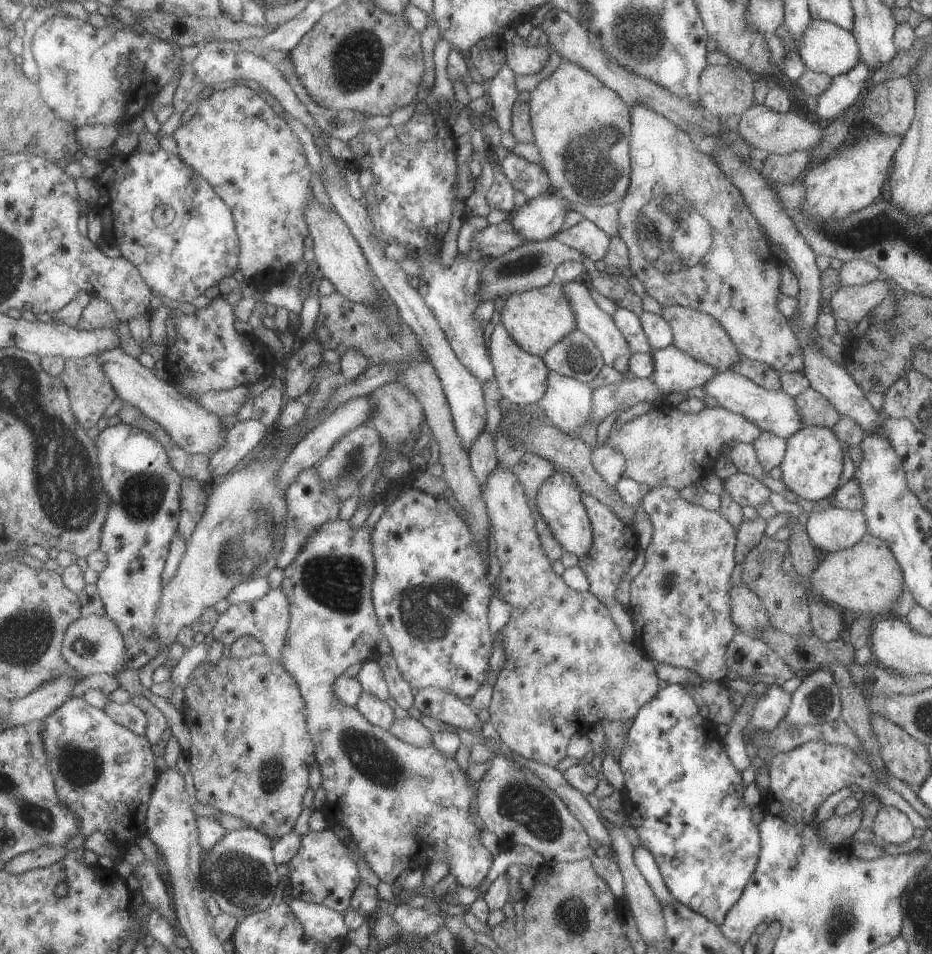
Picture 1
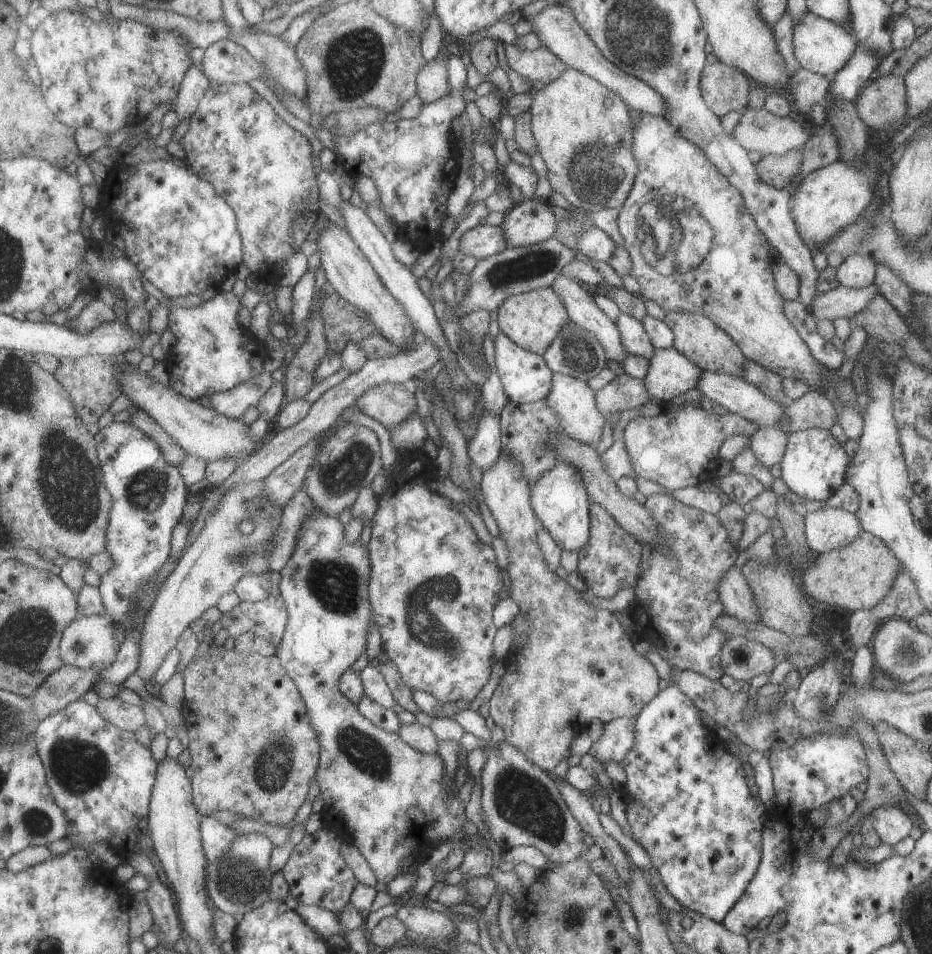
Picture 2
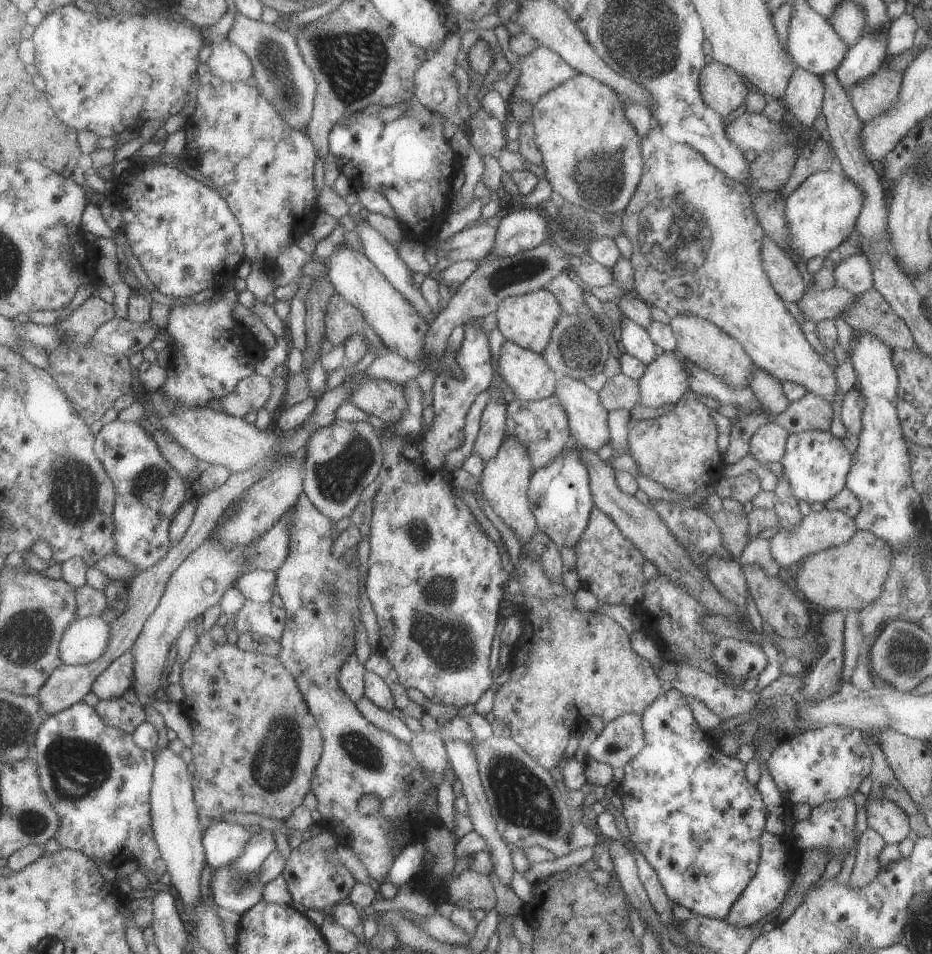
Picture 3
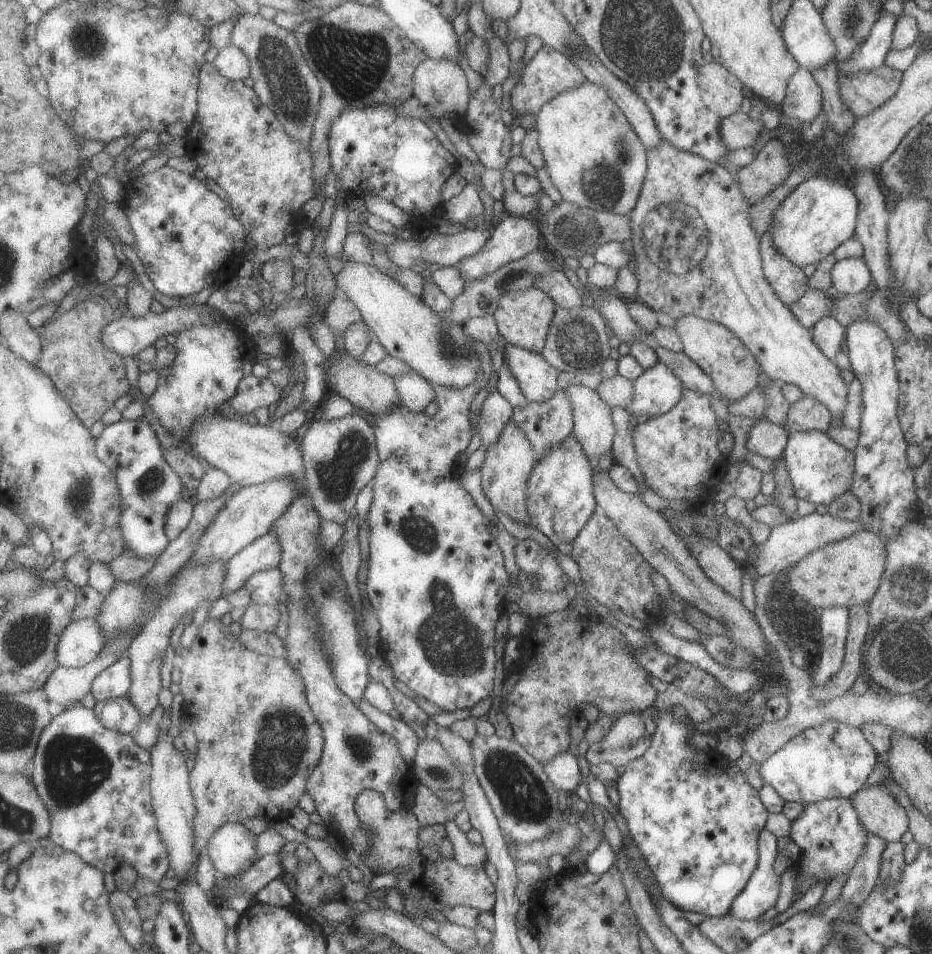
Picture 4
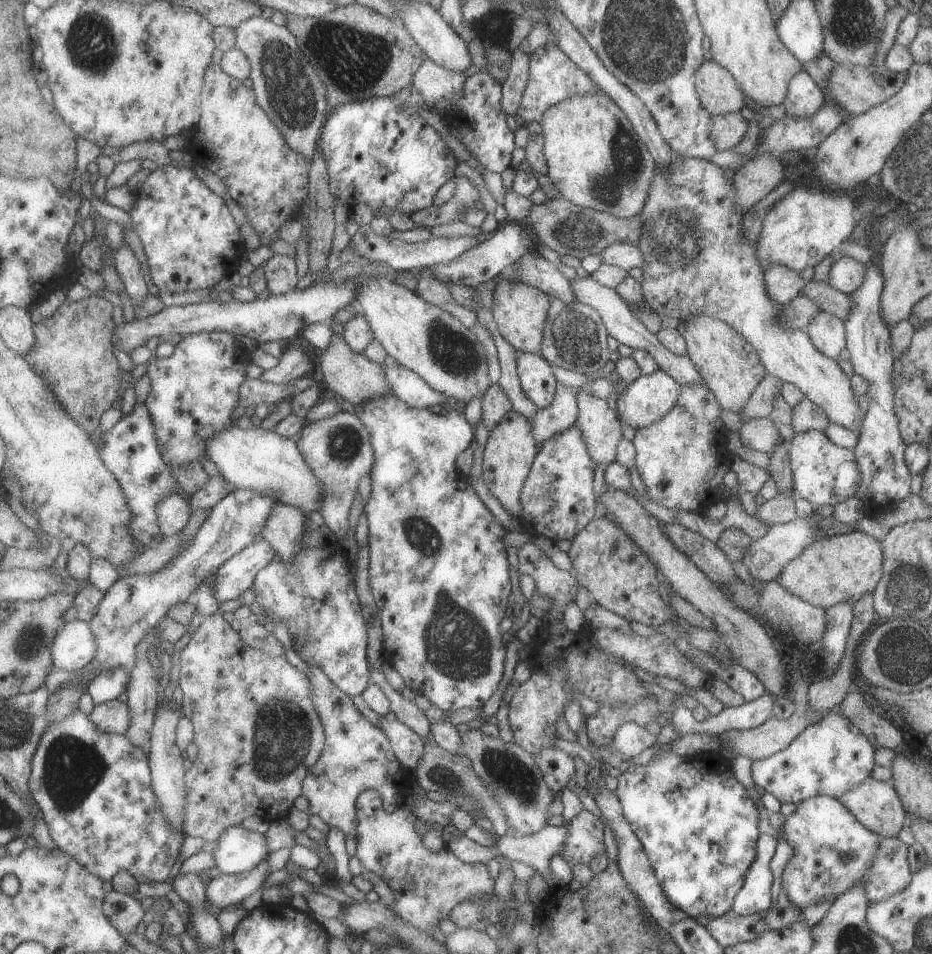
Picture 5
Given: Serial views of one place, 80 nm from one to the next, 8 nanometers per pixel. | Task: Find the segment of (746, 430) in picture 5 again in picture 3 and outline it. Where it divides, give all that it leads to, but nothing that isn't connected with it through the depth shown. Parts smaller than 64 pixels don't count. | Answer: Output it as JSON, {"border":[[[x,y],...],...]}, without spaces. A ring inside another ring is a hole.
{"border":[[[767,423],[758,427],[749,441],[749,454],[761,464],[779,461],[783,456],[788,432],[775,423]]]}

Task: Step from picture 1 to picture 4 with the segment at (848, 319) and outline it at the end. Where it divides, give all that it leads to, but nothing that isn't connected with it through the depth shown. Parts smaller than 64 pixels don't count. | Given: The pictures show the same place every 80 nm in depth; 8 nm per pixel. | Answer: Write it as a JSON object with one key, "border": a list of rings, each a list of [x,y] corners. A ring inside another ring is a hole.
{"border":[[[807,289],[803,296],[789,305],[788,308],[797,318],[797,322],[807,329],[813,327],[813,324],[821,318],[830,315],[831,298],[824,291]]]}

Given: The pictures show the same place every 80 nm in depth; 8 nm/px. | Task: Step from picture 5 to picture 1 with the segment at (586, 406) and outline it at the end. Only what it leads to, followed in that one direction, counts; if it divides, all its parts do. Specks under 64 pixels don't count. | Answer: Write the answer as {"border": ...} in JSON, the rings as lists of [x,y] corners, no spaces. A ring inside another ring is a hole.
{"border":[[[547,370],[545,392],[537,406],[552,427],[573,436],[573,430],[591,420],[591,389],[587,384]]]}

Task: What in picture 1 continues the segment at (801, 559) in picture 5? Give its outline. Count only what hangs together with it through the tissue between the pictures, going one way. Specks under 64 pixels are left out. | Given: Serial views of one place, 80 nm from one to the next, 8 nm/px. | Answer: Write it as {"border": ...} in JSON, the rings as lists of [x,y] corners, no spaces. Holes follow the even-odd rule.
{"border":[[[868,533],[847,549],[820,555],[820,562],[809,580],[811,590],[825,602],[857,614],[871,614],[877,619],[890,612],[904,585],[901,568],[887,544]]]}

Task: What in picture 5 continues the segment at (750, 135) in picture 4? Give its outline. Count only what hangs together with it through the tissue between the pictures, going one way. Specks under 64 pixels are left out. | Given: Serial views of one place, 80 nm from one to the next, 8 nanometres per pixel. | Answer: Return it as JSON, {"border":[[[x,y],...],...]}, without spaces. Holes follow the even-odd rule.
{"border":[[[739,112],[713,115],[712,118],[713,124],[708,136],[718,152],[731,150],[741,141],[748,128],[748,122]]]}

